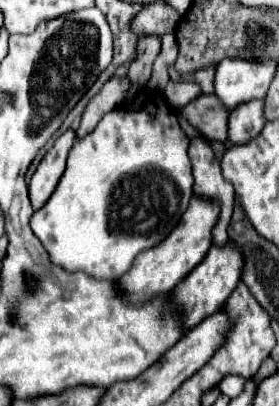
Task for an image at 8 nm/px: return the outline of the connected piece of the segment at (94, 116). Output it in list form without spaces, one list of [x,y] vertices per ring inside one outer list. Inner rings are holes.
[[[115,77],[109,79],[109,81],[103,85],[103,89],[89,101],[87,111],[83,113],[81,125],[79,125],[79,129],[77,129],[77,139],[89,135],[89,133],[97,127],[97,123],[103,119],[105,113],[109,113],[109,111],[113,111],[117,105],[121,105],[123,99],[125,99],[127,89],[129,89],[129,79],[127,79],[127,77],[125,77],[125,79],[115,79]]]

